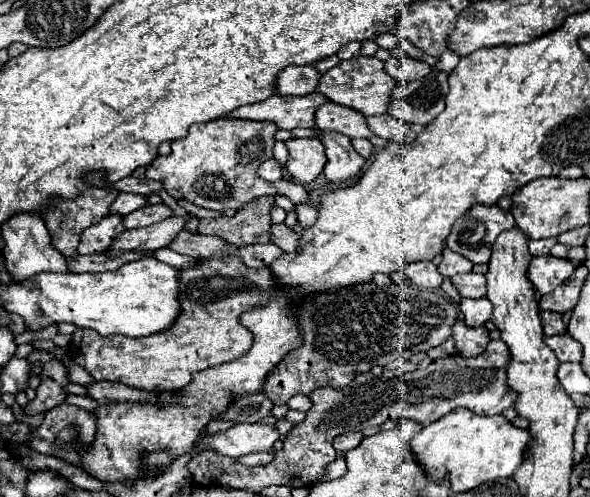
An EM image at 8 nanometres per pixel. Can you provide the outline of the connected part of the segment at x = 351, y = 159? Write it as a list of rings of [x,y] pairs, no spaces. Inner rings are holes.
[[[316,128],[316,131],[319,140],[327,149],[327,159],[329,159],[325,177],[331,183],[343,183],[357,177],[361,173],[365,159],[353,149],[351,139],[333,131],[323,131],[319,128]]]

